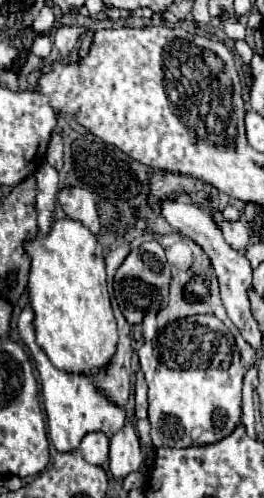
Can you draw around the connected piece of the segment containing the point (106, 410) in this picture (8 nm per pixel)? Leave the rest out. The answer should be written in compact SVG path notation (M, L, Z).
M25 307L21 311L17 329L19 329L19 337L27 345L29 353L37 365L39 377L41 377L41 393L43 393L43 405L45 405L45 413L47 413L49 439L55 445L55 449L59 453L71 453L79 447L81 439L91 431L101 431L107 437L115 435L125 425L125 409L121 405L117 405L115 401L111 401L103 391L99 391L93 385L91 375L67 373L67 371L55 369L51 365L51 361L47 359L47 355L35 343L35 329L33 329L31 317L33 317L33 311L29 307Z

